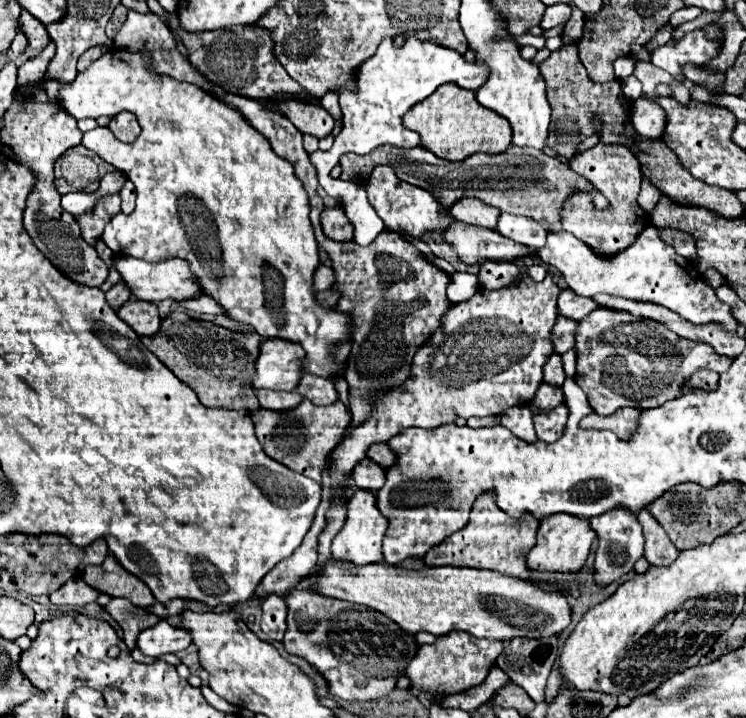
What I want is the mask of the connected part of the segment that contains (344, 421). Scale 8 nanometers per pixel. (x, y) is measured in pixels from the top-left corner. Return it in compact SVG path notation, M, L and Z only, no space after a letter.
M301 401L295 409L289 411L271 411L257 409L251 413L255 423L255 433L263 451L289 467L295 473L301 473L319 483L319 473L323 469L323 461L327 461L327 453L337 447L339 437L343 437L343 429L351 423L351 411L341 401L329 407L317 407L311 401Z

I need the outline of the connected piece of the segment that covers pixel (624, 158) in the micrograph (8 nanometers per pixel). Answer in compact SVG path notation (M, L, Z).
M599 143L579 153L579 157L569 165L575 173L589 179L609 199L611 207L607 213L591 213L589 195L577 193L575 197L569 197L567 205L563 207L563 229L603 253L617 253L619 249L631 245L631 241L635 241L635 237L643 231L645 223L649 221L649 215L643 213L643 209L639 209L637 203L643 177L641 177L641 165L635 159L635 155L627 147Z

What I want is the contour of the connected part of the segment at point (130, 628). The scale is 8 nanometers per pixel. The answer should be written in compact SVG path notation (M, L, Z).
M113 597L103 609L123 627L123 631L125 631L123 639L125 639L129 651L135 647L137 637L143 629L153 627L157 621L161 621L161 617L157 617L155 613L149 613L145 607L131 605L131 601L127 601L123 597Z

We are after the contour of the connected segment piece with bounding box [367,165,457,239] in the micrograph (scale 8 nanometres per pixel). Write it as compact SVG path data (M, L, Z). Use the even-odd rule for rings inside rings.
M379 165L373 169L371 177L367 179L367 195L369 195L369 203L375 207L377 215L383 219L389 231L401 231L407 233L409 237L423 239L429 233L441 231L445 227L443 221L447 221L447 225L457 223L457 219L451 217L449 213L441 213L441 205L431 193L407 181L401 181L389 165Z

